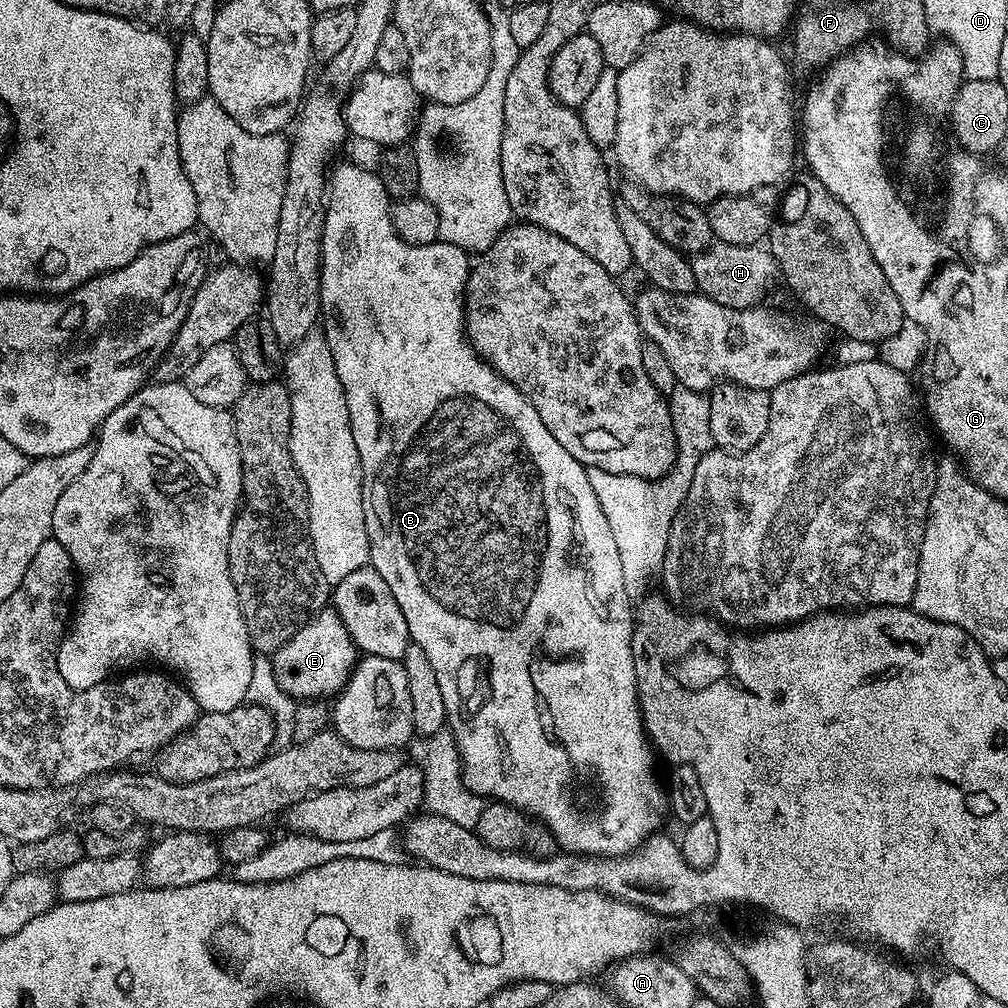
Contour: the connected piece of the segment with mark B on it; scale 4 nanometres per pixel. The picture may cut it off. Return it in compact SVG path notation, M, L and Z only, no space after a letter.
M337 163L330 172L330 187L326 192L326 207L324 210L324 229L322 230L322 254L320 255L320 315L322 331L330 346L330 354L334 360L334 370L338 374L338 382L342 382L342 390L346 394L346 410L350 410L350 430L354 430L354 446L358 446L358 458L362 466L362 510L366 518L366 534L370 544L368 564L382 574L386 586L390 586L390 594L398 602L402 614L406 617L406 626L411 643L422 648L430 666L434 666L435 677L438 678L438 690L442 690L443 705L445 706L446 726L454 734L456 749L460 755L460 767L464 781L470 790L482 797L491 798L496 802L512 804L519 812L535 818L547 828L548 833L556 839L557 845L563 851L578 856L626 856L635 852L650 836L657 835L660 828L670 816L668 793L665 785L656 777L657 753L654 751L648 733L644 731L644 719L640 713L638 686L634 674L634 658L632 657L632 629L634 627L634 604L626 590L626 582L622 578L622 562L618 555L618 545L614 543L614 533L610 531L610 522L606 522L606 514L602 514L602 506L598 506L598 494L594 494L594 486L590 486L588 469L578 463L562 445L554 439L554 434L546 430L546 422L538 418L538 410L530 406L530 402L506 378L502 378L482 359L466 339L464 323L464 290L470 271L470 256L458 246L437 242L430 246L410 246L398 238L398 230L394 230L394 222L390 222L390 198L386 194L386 186L382 186L379 175L360 164Z

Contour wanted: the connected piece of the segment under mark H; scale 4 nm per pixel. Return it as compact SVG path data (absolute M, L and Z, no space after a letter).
M716 242L705 252L695 253L690 263L697 289L714 302L731 308L757 307L762 302L760 300L768 288L768 282L778 280L780 276L777 260L769 249L761 245L734 246Z

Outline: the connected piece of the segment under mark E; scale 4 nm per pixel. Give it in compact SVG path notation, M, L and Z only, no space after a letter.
M325 606L292 635L290 642L271 653L271 657L278 686L299 702L335 697L356 666L358 649L336 609Z

